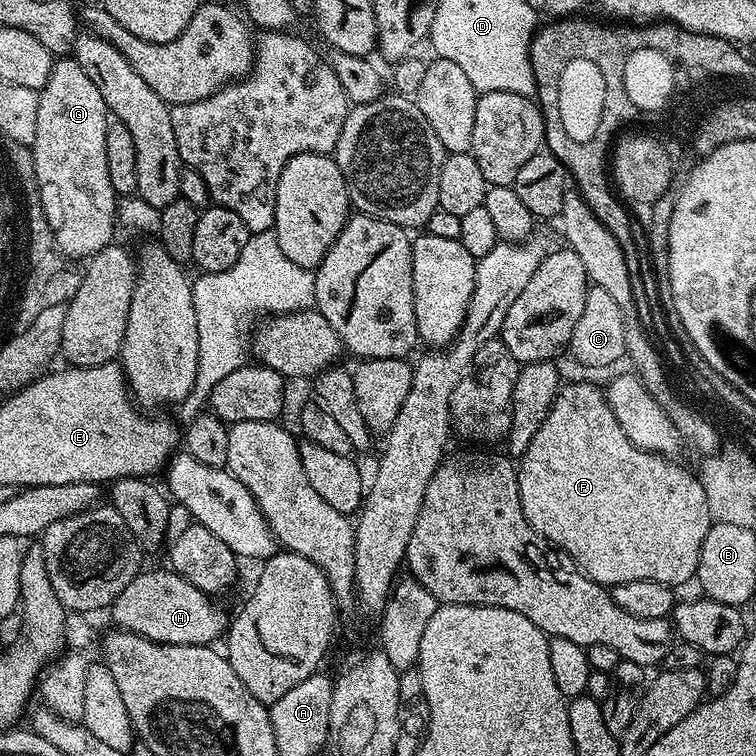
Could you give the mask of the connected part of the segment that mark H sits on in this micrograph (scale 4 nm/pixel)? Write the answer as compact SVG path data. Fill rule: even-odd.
M161 566L157 572L140 571L130 586L118 594L110 606L110 613L117 629L145 636L159 644L212 646L219 636L221 639L225 635L230 623L229 617L224 617L223 610L212 600L215 599L209 593L198 590L198 586L190 586L186 578Z

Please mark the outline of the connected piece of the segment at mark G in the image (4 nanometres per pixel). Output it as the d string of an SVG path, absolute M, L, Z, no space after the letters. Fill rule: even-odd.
M60 58L52 65L52 73L44 88L39 89L40 101L38 102L38 130L34 130L34 142L30 146L33 154L34 170L36 171L36 187L40 194L40 204L45 212L46 222L49 223L50 230L56 239L56 244L65 257L84 256L91 258L97 252L102 251L113 243L115 232L118 232L118 197L114 186L110 186L110 170L106 170L106 130L110 123L110 113L102 94L98 94L98 86L90 82L90 77L82 66L78 66L75 58Z

